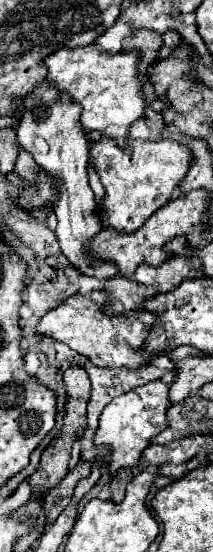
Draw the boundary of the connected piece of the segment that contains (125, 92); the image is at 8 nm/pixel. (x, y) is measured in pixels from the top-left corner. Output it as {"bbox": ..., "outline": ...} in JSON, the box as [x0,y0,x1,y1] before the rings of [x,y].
{"bbox":[44,45,146,147],"outline":[[[94,45],[78,47],[78,49],[60,49],[48,55],[44,59],[44,65],[48,69],[46,81],[54,85],[58,91],[70,95],[74,103],[82,105],[82,117],[80,125],[86,127],[86,131],[100,131],[104,137],[114,139],[120,147],[126,145],[128,127],[144,115],[146,101],[140,93],[140,81],[138,81],[138,55],[136,51],[122,51],[116,55],[108,55],[104,51],[98,51]]]}

